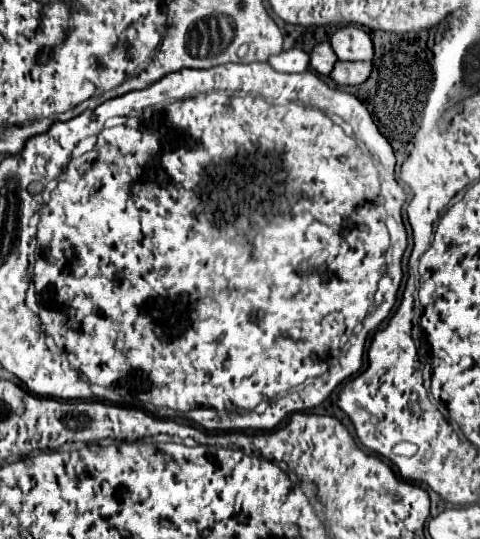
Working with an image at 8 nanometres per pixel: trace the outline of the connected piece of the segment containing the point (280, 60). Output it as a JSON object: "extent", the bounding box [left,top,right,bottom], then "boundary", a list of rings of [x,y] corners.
{"extent":[269,49,309,73],"boundary":[[[289,49],[281,51],[279,55],[273,55],[269,59],[269,65],[281,73],[301,73],[309,69],[309,55],[301,49]]]}

